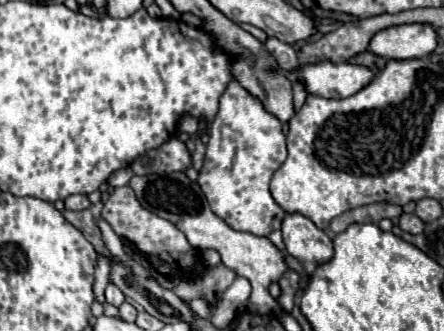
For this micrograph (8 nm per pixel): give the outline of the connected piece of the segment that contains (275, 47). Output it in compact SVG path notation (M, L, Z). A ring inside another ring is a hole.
M268 37L264 41L264 47L266 51L270 51L270 55L274 55L274 61L278 63L278 67L286 73L294 73L298 69L298 59L296 59L296 51L288 45L288 43L282 43L280 39L276 37Z

